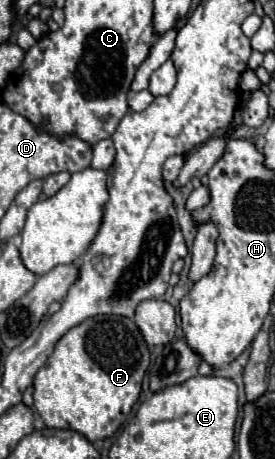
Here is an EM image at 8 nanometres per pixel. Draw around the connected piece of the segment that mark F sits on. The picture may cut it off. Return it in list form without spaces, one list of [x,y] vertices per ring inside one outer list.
[[[93,316],[71,328],[55,346],[47,364],[35,376],[35,410],[49,428],[69,428],[83,434],[89,442],[113,436],[125,422],[133,404],[139,400],[143,376],[149,368],[149,348],[137,324],[123,316]]]

